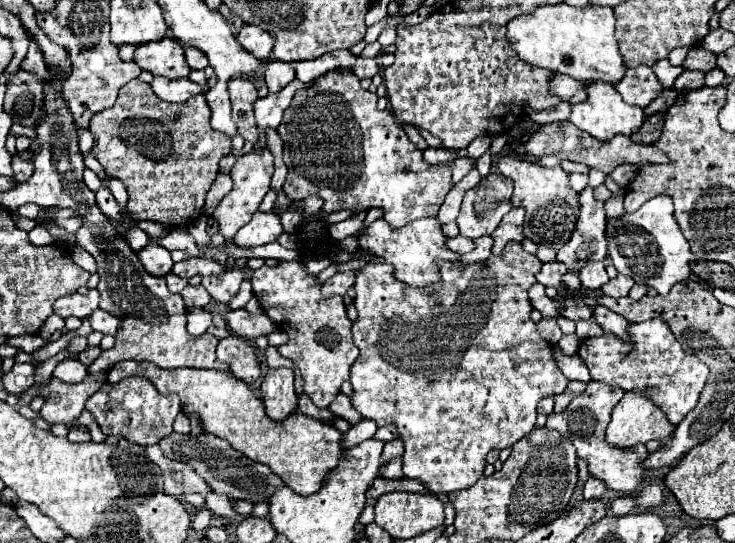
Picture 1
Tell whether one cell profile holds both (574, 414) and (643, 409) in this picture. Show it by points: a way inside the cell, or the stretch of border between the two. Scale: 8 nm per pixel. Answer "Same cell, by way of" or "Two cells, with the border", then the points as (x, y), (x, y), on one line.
Two cells, with the border (625, 391), (625, 396), (614, 408), (611, 422), (606, 428), (606, 442), (612, 447), (622, 449), (634, 448), (640, 443), (645, 443)

